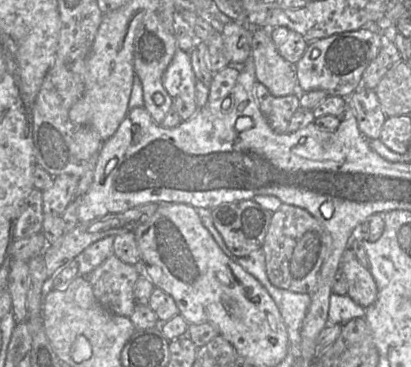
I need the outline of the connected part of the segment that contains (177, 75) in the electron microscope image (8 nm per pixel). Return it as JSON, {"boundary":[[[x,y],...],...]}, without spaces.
{"boundary":[[[177,48],[162,76],[162,85],[173,98],[194,101],[198,79],[193,71],[189,52]]]}

